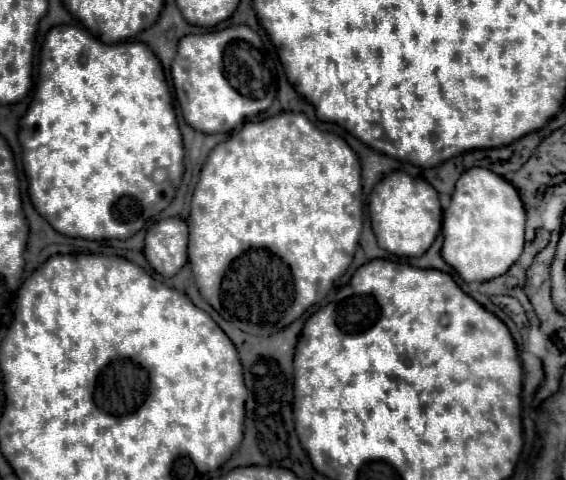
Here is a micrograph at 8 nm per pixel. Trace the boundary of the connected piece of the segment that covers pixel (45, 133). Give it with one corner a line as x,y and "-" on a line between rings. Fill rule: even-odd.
57,25
53,27
45,43
41,47
41,63
39,63
39,83
35,97
23,117
23,133
19,133
19,143
23,149
23,165
29,179
29,199
33,207
49,221
49,225
65,235
71,237
83,237
83,239
129,239
139,229
145,227
145,223
161,213
173,199
183,173
183,143
181,133
175,121
175,111
171,103
171,93
165,83
163,67
155,53
149,49
149,45
141,41
123,41
115,45
105,45
99,39
91,37
85,27
79,25

